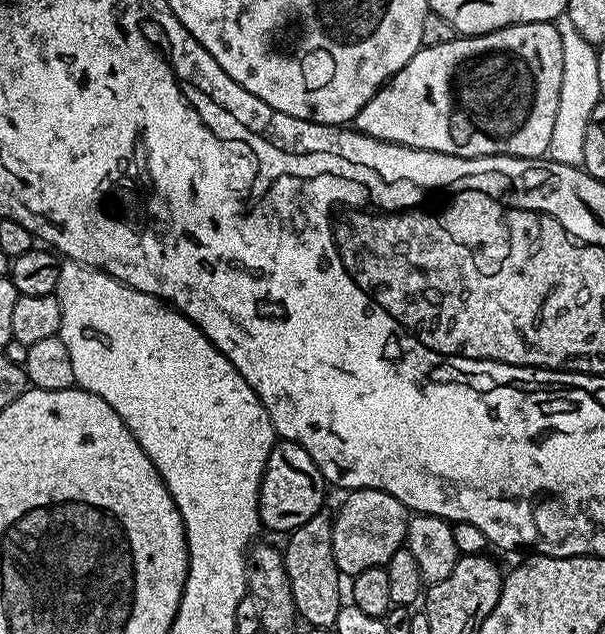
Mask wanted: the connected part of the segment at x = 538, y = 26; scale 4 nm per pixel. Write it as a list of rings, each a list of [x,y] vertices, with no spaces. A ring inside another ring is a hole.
[[[554,22],[518,23],[505,29],[490,31],[484,35],[457,37],[445,45],[422,46],[419,51],[374,97],[357,113],[353,121],[354,130],[381,141],[405,145],[413,149],[425,149],[433,153],[445,153],[457,157],[481,157],[482,155],[512,155],[522,159],[538,159],[547,155],[549,137],[553,137],[553,121],[557,117],[557,101],[561,97],[561,33],[557,33]]]

